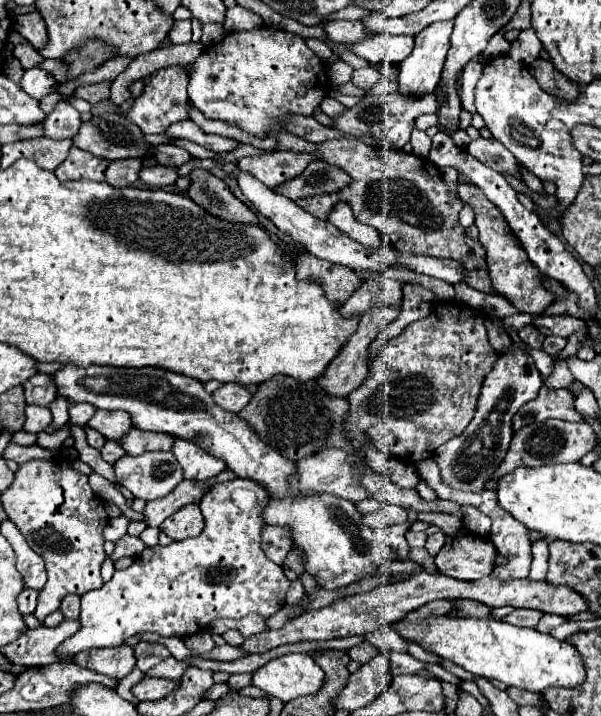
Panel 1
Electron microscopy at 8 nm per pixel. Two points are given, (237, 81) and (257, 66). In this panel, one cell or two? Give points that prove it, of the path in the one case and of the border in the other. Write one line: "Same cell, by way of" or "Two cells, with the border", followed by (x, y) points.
Same cell, by way of (240, 75)

